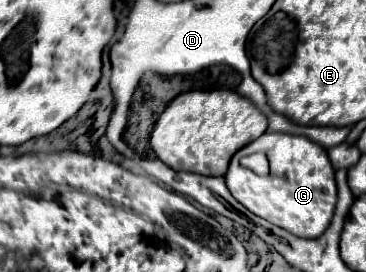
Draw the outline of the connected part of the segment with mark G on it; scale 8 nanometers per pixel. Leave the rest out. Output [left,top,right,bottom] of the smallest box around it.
[225,133,337,239]

